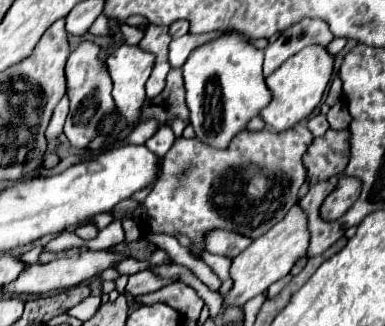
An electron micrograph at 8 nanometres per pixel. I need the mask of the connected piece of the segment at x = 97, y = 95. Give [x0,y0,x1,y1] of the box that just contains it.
[65,42,115,148]

